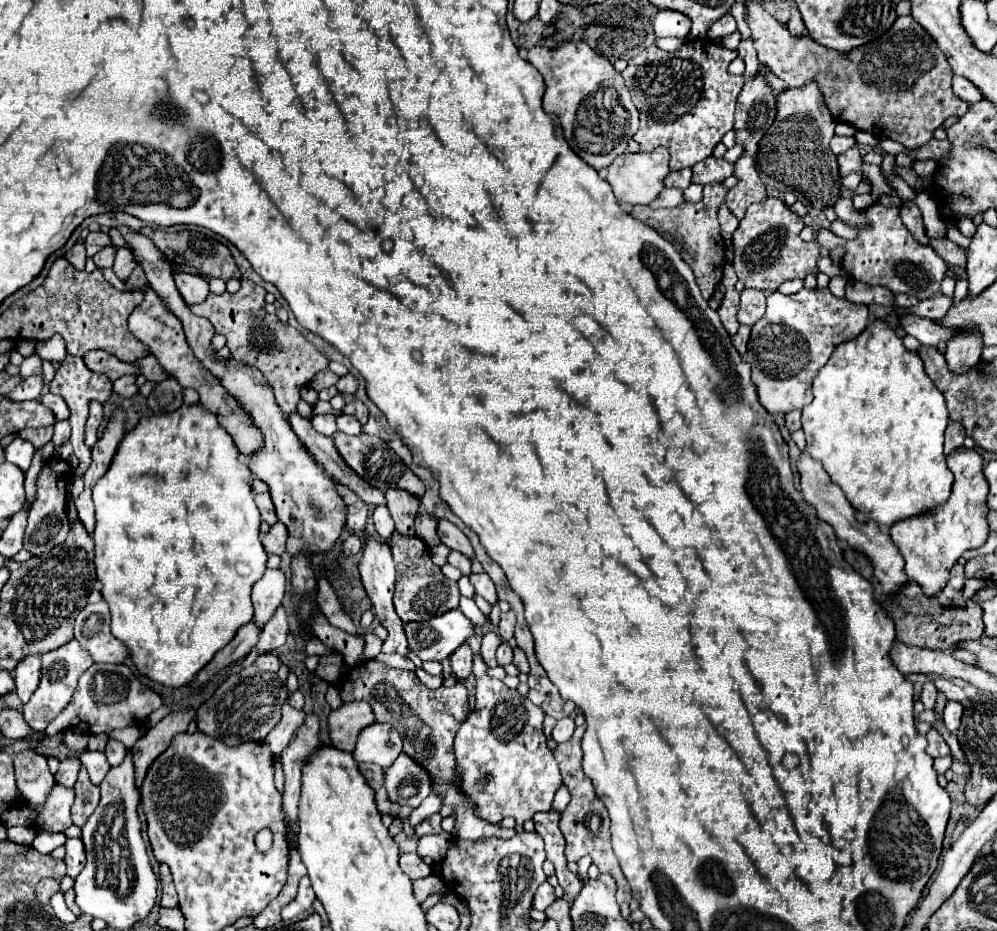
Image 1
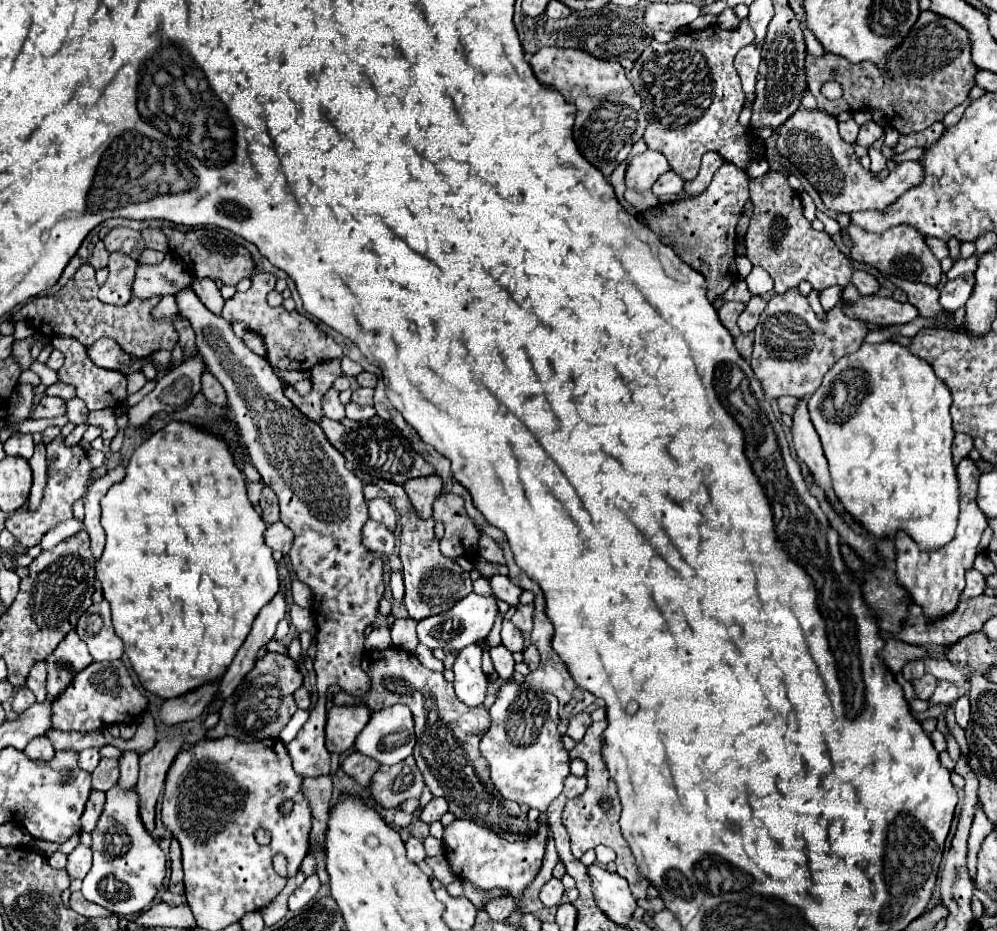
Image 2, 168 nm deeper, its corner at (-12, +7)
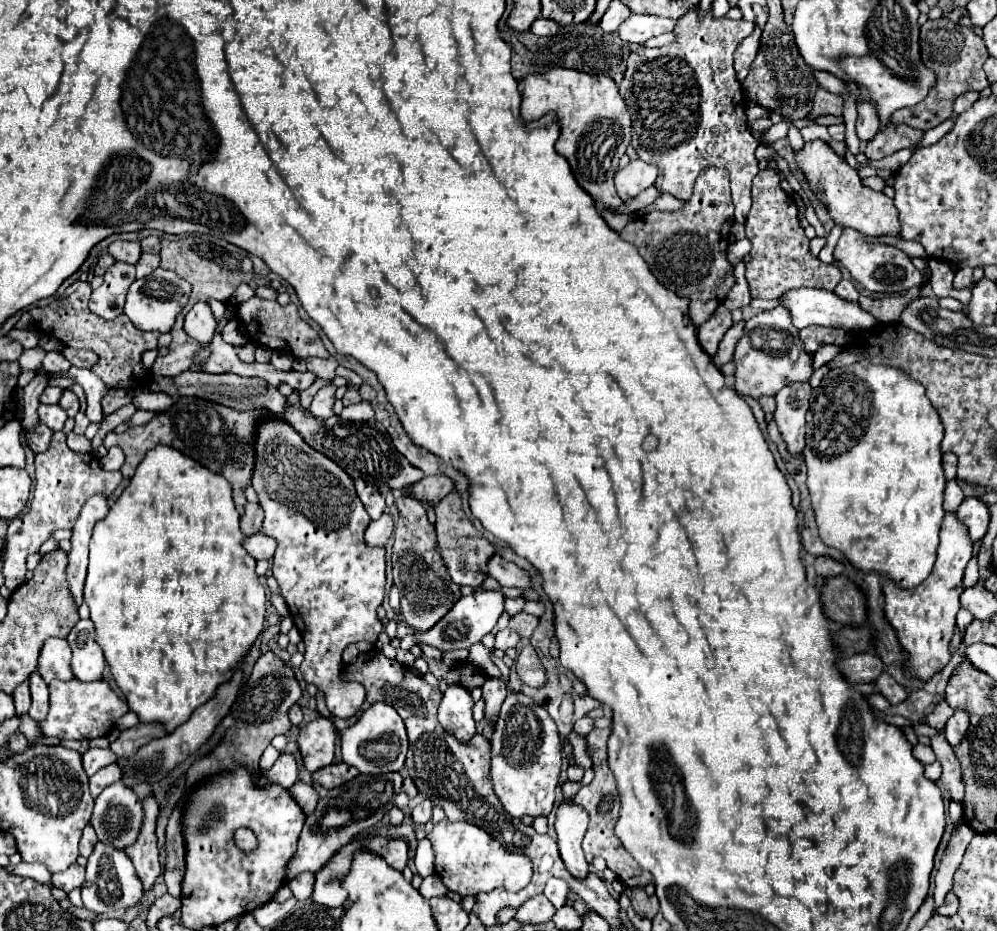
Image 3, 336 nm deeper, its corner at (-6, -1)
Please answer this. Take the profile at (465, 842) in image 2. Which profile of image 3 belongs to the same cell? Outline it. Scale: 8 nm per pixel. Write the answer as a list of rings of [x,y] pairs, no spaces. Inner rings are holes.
[[[443,819],[433,827],[427,835],[433,843],[435,851],[435,873],[441,877],[443,885],[449,891],[465,895],[477,895],[481,891],[493,891],[495,887],[503,887],[507,891],[523,889],[533,875],[529,857],[521,853],[507,853],[499,841],[489,837],[483,829],[469,825],[467,821],[449,821]]]

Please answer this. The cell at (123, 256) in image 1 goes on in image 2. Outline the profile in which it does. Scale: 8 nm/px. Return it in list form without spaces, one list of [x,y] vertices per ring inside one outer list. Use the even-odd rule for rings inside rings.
[[[169,251],[160,264],[137,265],[133,293],[141,299],[147,299],[153,295],[173,295],[187,285],[191,285],[191,271],[173,255],[173,251]]]

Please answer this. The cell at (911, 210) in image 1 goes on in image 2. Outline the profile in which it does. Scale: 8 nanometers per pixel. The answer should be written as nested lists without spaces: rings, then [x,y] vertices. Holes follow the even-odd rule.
[[[926,237],[925,241],[927,245],[931,247],[933,255],[935,255],[939,261],[945,259],[945,257],[949,257],[949,247],[947,247],[945,241],[936,237]]]

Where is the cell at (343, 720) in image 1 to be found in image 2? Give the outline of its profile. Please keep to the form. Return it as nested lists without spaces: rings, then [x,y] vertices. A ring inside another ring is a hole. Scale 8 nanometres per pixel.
[[[349,705],[349,707],[333,707],[327,713],[327,749],[331,753],[345,753],[355,745],[355,737],[367,725],[371,717],[371,709],[367,705]]]

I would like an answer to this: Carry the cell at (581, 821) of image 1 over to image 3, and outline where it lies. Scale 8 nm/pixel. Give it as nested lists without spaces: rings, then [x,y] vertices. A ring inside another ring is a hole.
[[[593,729],[589,735],[587,735],[587,743],[589,743],[589,753],[591,753],[591,759],[593,759],[593,769],[595,769],[595,779],[581,787],[579,793],[575,795],[575,803],[581,803],[591,821],[589,821],[589,829],[587,829],[587,835],[583,839],[583,851],[585,853],[591,853],[595,857],[603,857],[607,861],[607,867],[619,875],[621,883],[629,889],[635,889],[635,887],[645,887],[651,879],[651,873],[641,869],[641,865],[637,865],[637,861],[625,851],[625,847],[621,845],[621,841],[615,837],[615,823],[617,823],[617,817],[619,817],[619,791],[617,791],[617,785],[615,785],[615,777],[607,765],[607,739],[611,735],[611,729]]]

